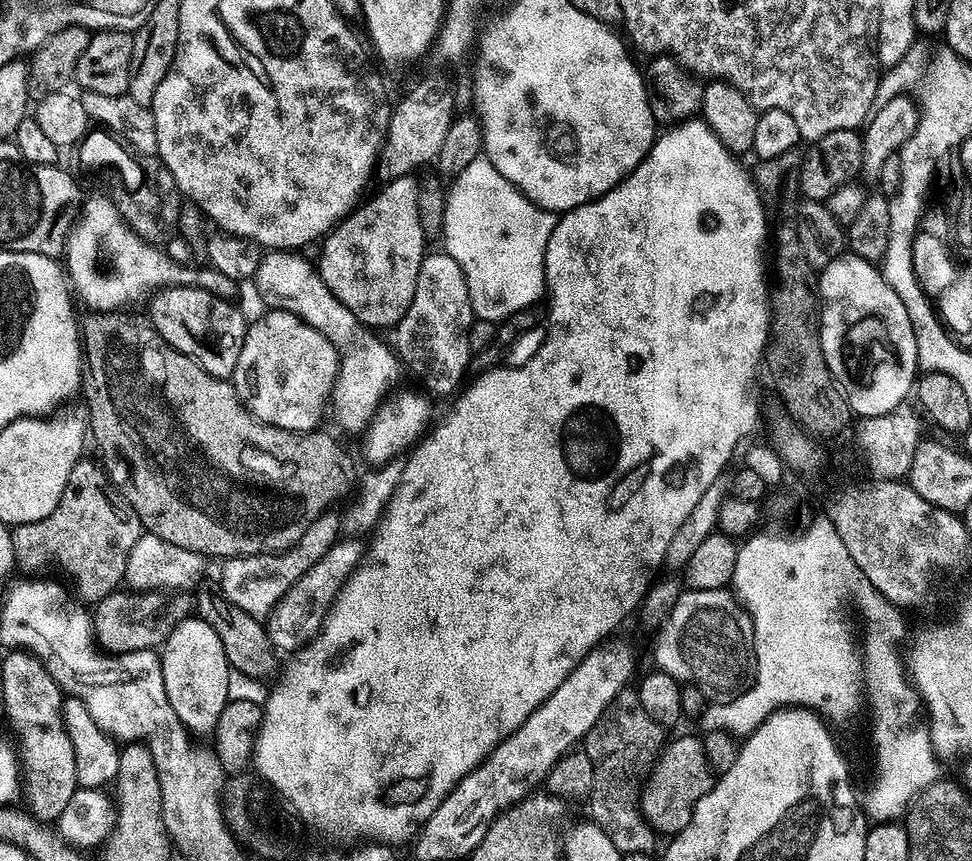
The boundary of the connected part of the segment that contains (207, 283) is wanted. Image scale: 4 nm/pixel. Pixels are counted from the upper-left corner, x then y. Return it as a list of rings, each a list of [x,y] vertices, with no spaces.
[[[107,195],[96,196],[93,200],[88,199],[83,203],[82,215],[69,233],[66,245],[66,276],[74,289],[75,295],[89,304],[89,309],[104,312],[116,310],[128,306],[131,300],[143,301],[149,294],[155,293],[161,288],[177,288],[178,286],[190,286],[206,290],[211,296],[217,296],[223,300],[235,301],[237,281],[226,278],[214,266],[208,268],[194,268],[191,263],[179,264],[171,261],[163,247],[154,244],[145,244],[141,236],[130,225],[125,224],[124,217],[120,215],[115,204]]]

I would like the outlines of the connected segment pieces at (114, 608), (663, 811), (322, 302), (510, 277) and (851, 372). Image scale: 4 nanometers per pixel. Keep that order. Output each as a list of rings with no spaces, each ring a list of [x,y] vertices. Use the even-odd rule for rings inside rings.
[[[117,590],[99,600],[90,617],[94,637],[96,636],[97,642],[108,651],[105,653],[119,654],[147,648],[159,649],[165,638],[174,630],[174,626],[189,619],[193,612],[194,600],[187,591],[169,594],[167,591]]]
[[[680,736],[677,740],[669,739],[660,755],[656,757],[656,763],[652,765],[644,781],[640,794],[640,809],[644,812],[648,825],[657,833],[678,833],[690,822],[690,818],[694,814],[694,806],[698,806],[702,797],[707,795],[712,788],[713,783],[714,772],[709,767],[707,754],[704,753],[704,741],[700,736]]]
[[[268,250],[260,257],[260,265],[254,277],[254,285],[262,299],[272,310],[289,312],[302,322],[314,326],[330,341],[340,355],[340,373],[332,387],[330,412],[348,432],[363,433],[377,408],[384,403],[389,393],[388,386],[402,372],[402,364],[395,351],[379,340],[373,329],[360,323],[360,320],[322,282],[317,265],[296,250]]]
[[[485,155],[474,158],[462,174],[451,181],[446,192],[446,210],[444,211],[444,230],[442,233],[443,251],[447,252],[462,270],[472,303],[472,315],[477,320],[503,322],[509,316],[523,308],[531,308],[536,299],[546,292],[544,283],[544,259],[546,242],[554,230],[557,213],[539,208],[533,200],[528,200],[503,176]]]
[[[842,254],[834,262],[830,262],[818,276],[818,295],[820,298],[820,341],[822,342],[822,350],[826,354],[826,366],[830,370],[830,374],[836,379],[840,385],[845,400],[852,407],[853,413],[857,417],[877,416],[878,414],[890,414],[897,411],[901,407],[900,404],[904,399],[909,399],[910,393],[913,391],[914,385],[918,379],[918,346],[916,345],[916,335],[918,328],[914,323],[914,317],[906,314],[906,306],[902,306],[902,298],[898,298],[898,294],[894,294],[894,290],[890,290],[890,286],[886,282],[883,271],[873,261],[854,256],[851,254]]]

